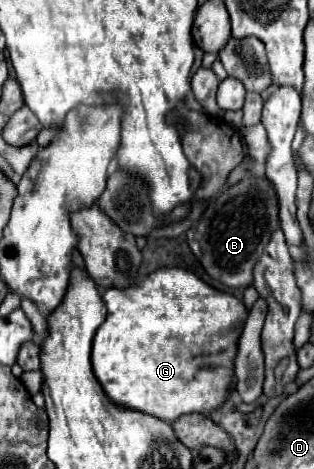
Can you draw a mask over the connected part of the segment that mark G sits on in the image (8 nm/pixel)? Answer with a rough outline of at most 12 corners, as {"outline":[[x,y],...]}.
{"outline":[[183,268],[109,288],[113,402],[175,422],[231,398],[249,314]]}

